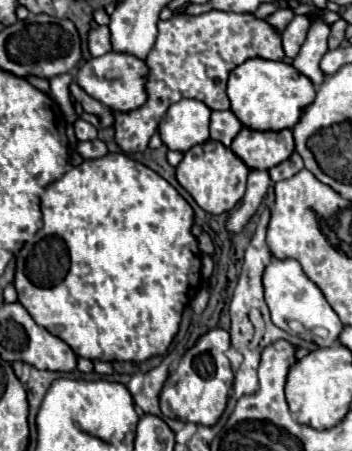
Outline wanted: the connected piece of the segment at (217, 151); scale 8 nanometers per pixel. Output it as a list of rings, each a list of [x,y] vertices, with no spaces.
[[[207,140],[203,144],[193,146],[185,152],[183,160],[177,166],[177,180],[179,184],[193,196],[193,200],[209,214],[223,214],[231,212],[237,202],[245,194],[249,168],[221,142]]]

